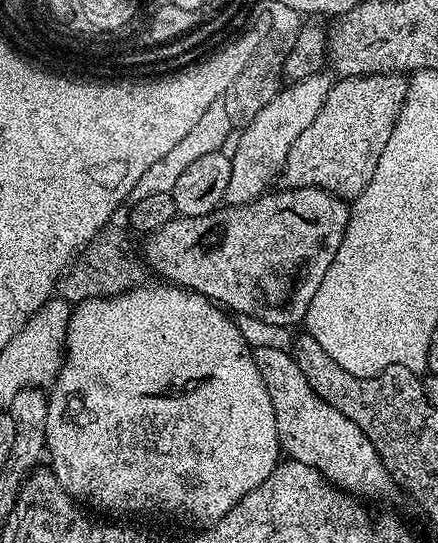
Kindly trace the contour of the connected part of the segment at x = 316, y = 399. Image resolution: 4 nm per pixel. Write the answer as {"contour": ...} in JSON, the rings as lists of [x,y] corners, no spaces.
{"contour":[[[277,346],[256,347],[253,360],[255,368],[259,368],[259,376],[263,376],[263,384],[267,384],[267,396],[271,396],[277,439],[282,451],[292,461],[315,468],[326,482],[333,483],[338,490],[362,499],[395,490],[393,475],[381,463],[373,441],[353,420],[343,416],[343,412],[327,404],[327,400],[313,391],[290,351],[288,354]]]}

